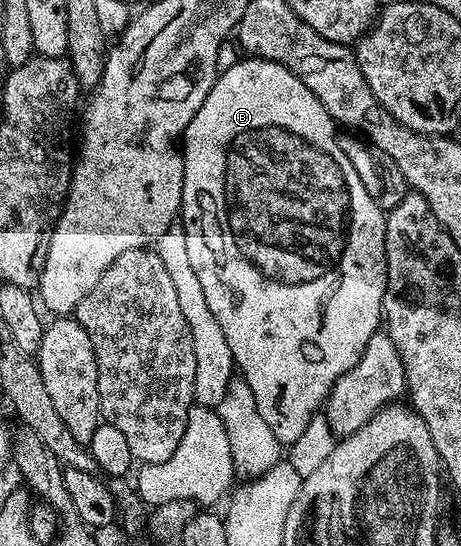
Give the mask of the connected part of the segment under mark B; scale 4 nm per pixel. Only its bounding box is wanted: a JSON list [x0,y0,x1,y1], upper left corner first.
[179,57,387,445]

